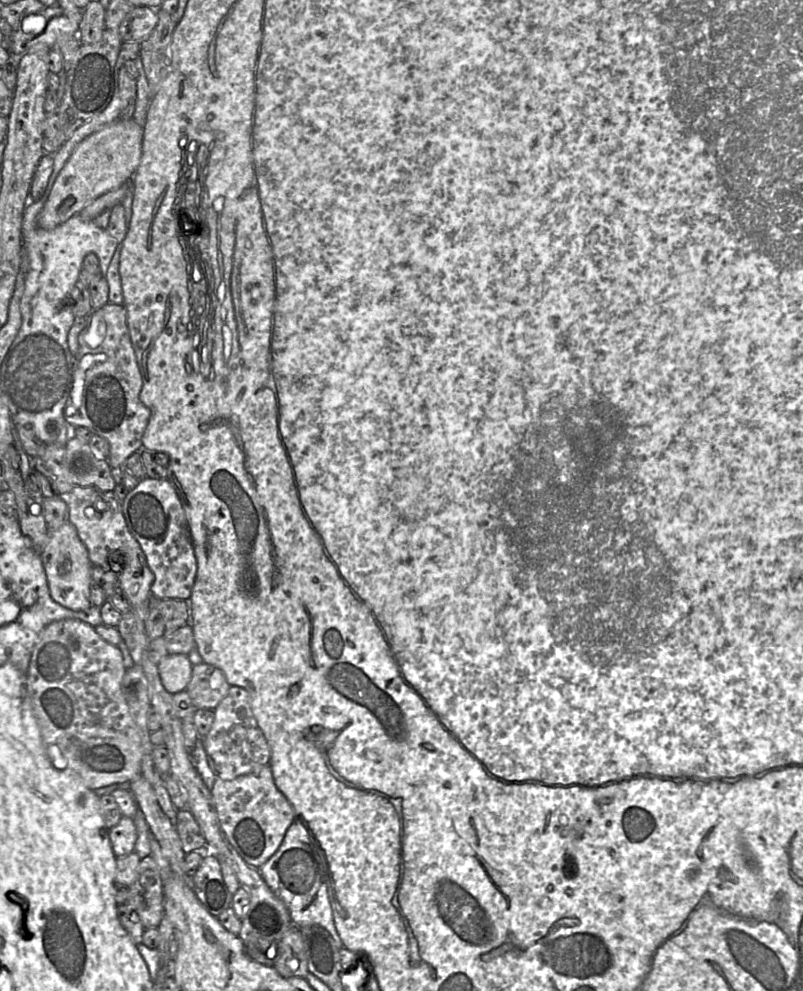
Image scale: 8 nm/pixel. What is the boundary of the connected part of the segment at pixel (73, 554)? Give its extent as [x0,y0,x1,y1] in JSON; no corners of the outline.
[40,521,93,611]

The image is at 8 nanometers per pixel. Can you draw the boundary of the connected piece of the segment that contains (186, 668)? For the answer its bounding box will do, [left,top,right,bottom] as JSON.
[157,654,193,694]

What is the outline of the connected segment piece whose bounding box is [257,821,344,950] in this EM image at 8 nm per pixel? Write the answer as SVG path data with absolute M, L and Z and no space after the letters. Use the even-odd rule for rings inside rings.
M294 821L289 826L277 851L257 869L273 893L286 905L297 927L319 925L329 932L339 950L344 948L335 928L327 876L320 854L301 822Z

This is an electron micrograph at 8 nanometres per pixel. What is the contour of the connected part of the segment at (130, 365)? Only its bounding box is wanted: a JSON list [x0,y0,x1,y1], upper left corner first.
[64,303,151,468]

